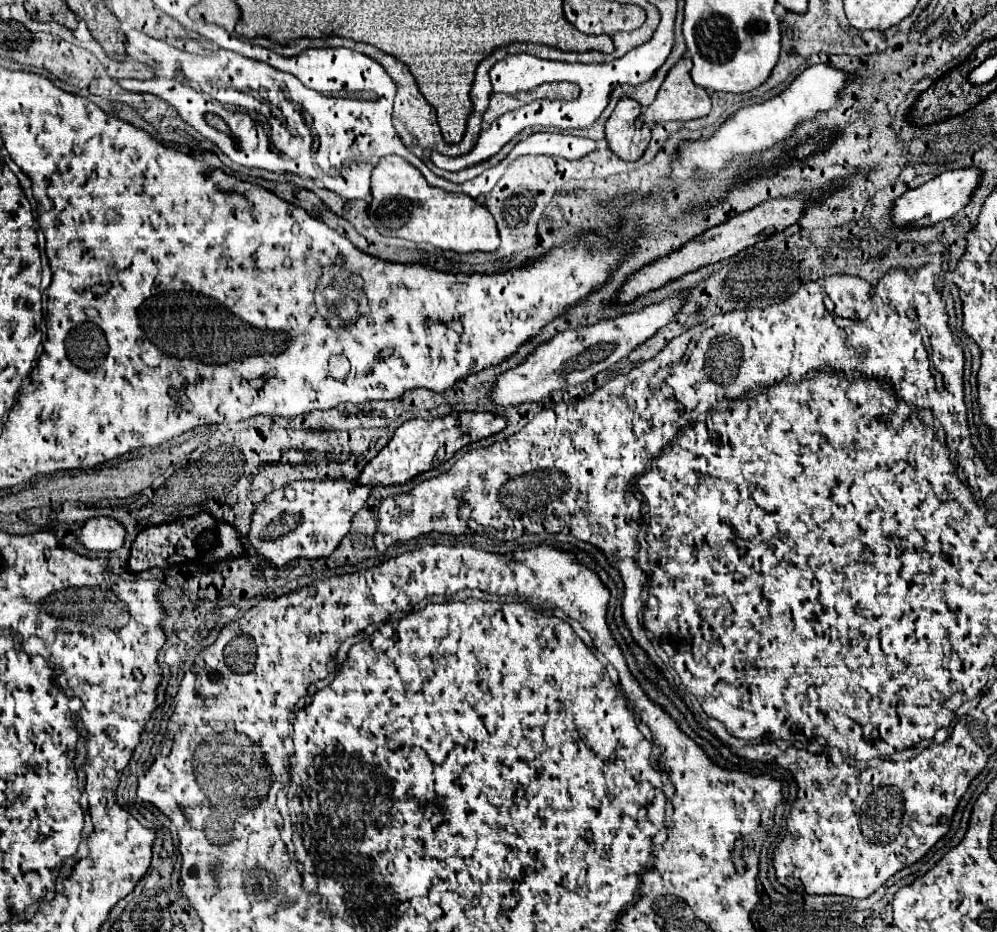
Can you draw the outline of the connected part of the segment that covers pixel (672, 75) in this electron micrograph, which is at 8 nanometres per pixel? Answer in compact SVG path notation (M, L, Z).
M683 57L667 75L657 99L651 105L653 121L689 121L701 119L711 111L711 99L705 89L691 81L691 59Z

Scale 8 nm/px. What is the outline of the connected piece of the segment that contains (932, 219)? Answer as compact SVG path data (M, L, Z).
M967 167L957 171L945 171L941 173L941 179L931 179L929 183L907 191L901 199L897 199L891 215L897 225L911 225L911 227L925 227L935 225L939 221L945 221L953 217L957 211L961 211L965 205L969 205L973 191L981 183L981 169Z

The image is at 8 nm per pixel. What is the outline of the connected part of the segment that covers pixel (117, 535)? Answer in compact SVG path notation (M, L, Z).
M93 517L79 531L79 541L91 551L119 549L125 541L125 525L111 517Z

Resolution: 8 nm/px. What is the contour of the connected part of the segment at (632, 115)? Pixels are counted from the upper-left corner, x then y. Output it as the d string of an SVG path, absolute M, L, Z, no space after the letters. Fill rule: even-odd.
M623 97L605 125L609 149L623 161L637 161L651 141L651 129L645 123L641 127L637 125L639 115L641 105Z

